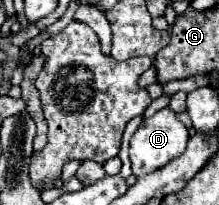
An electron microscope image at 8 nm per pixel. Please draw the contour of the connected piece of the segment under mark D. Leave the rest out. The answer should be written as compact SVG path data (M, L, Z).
M163 108L155 116L145 118L129 142L129 158L131 158L133 174L145 176L161 166L165 166L173 158L181 156L185 152L187 140L189 140L189 130L177 120L177 116L169 108Z

